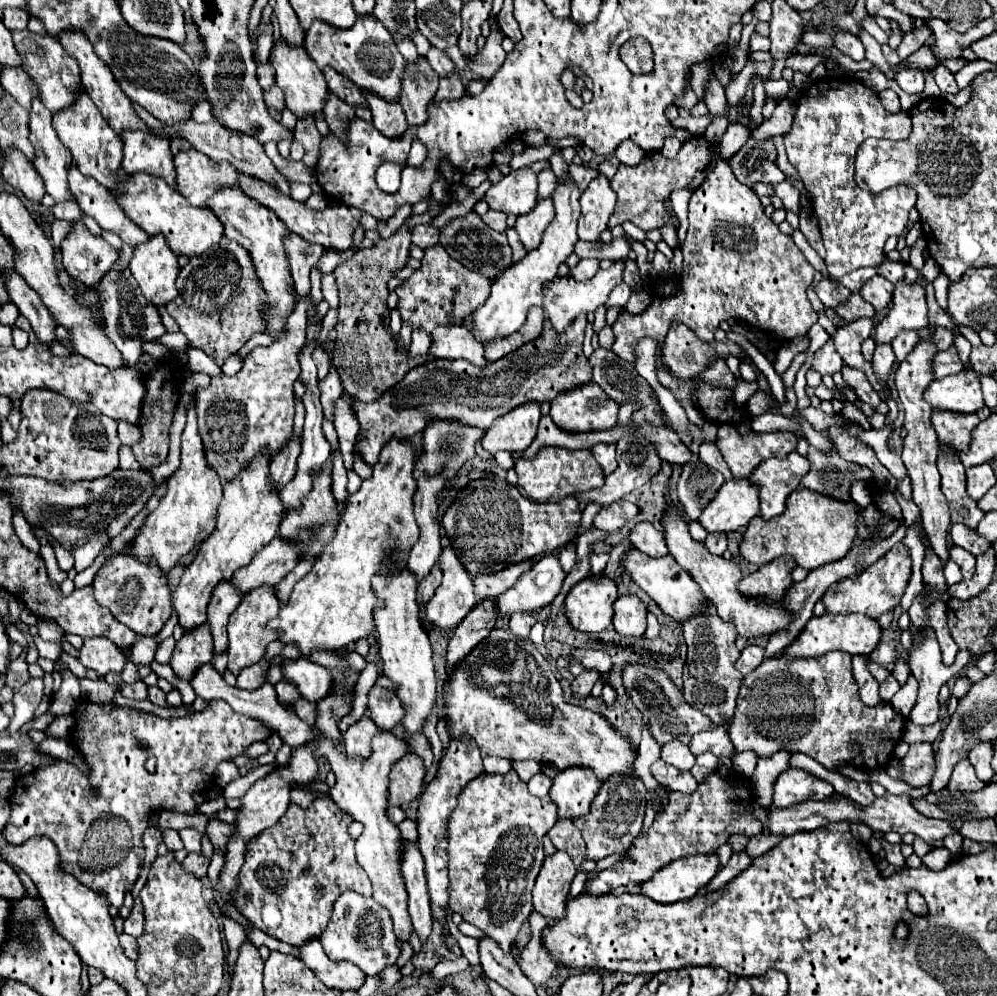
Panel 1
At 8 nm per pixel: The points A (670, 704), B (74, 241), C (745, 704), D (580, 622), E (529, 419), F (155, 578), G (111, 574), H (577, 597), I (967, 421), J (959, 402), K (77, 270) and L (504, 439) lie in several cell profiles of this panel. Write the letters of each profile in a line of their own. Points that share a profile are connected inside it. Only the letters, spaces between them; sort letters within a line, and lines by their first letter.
A
B K
C
D H
E L
F G
I
J

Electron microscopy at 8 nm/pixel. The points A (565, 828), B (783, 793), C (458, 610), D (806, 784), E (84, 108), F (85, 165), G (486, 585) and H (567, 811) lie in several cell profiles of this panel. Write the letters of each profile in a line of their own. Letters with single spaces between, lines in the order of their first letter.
A
B D
C
E F
G
H

